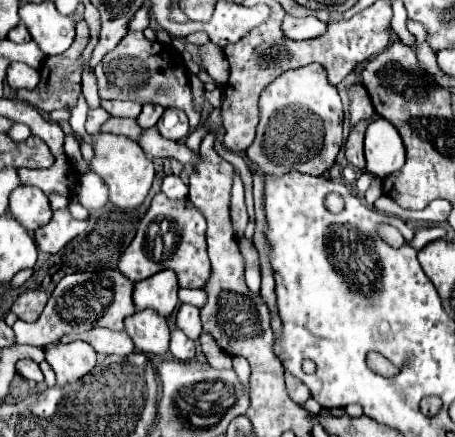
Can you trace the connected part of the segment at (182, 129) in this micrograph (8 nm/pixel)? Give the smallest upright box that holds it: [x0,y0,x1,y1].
[156,109,188,141]

